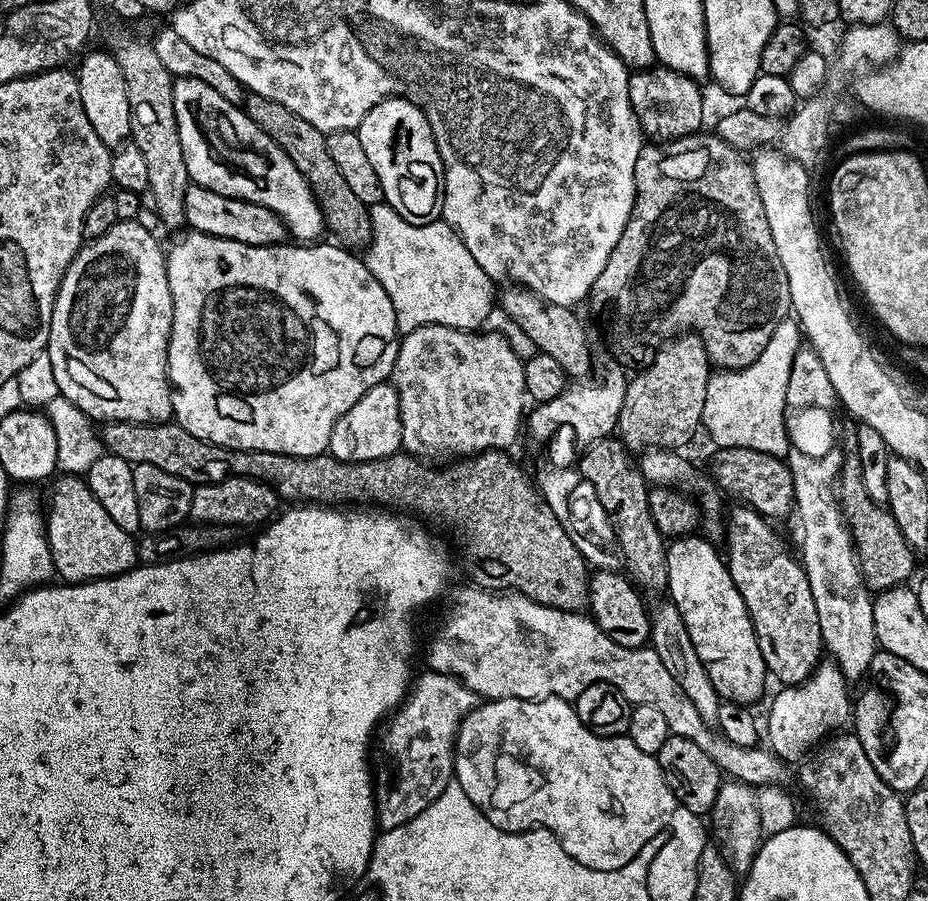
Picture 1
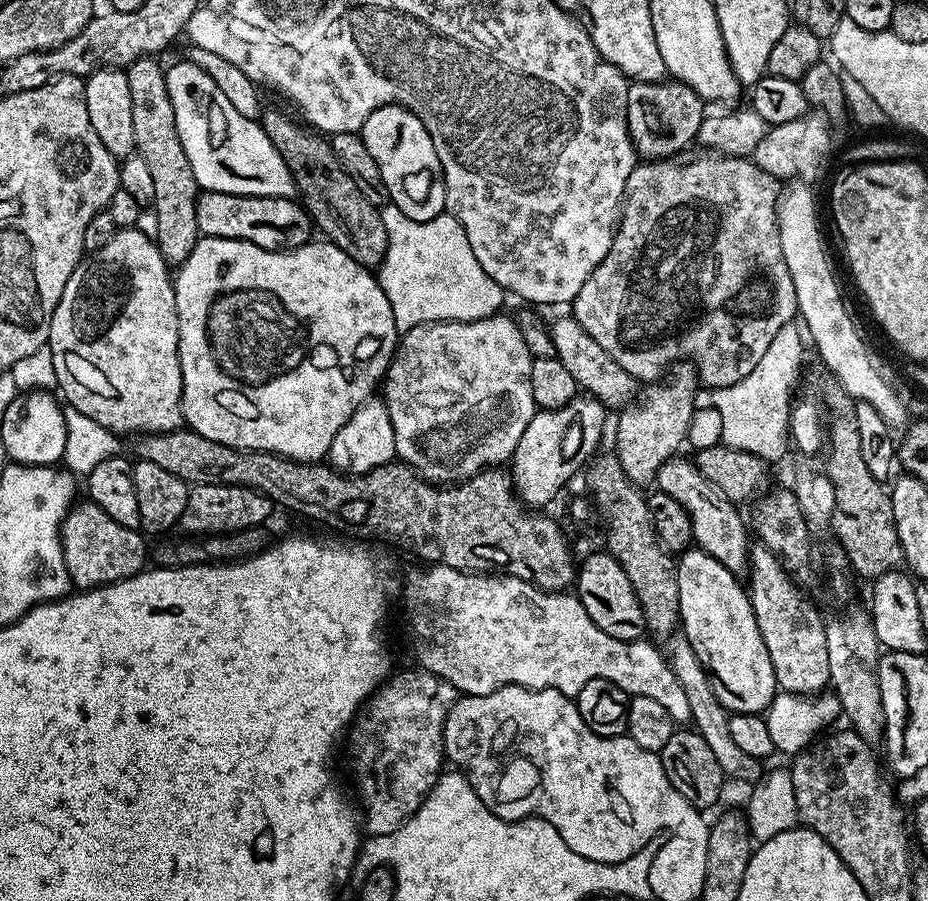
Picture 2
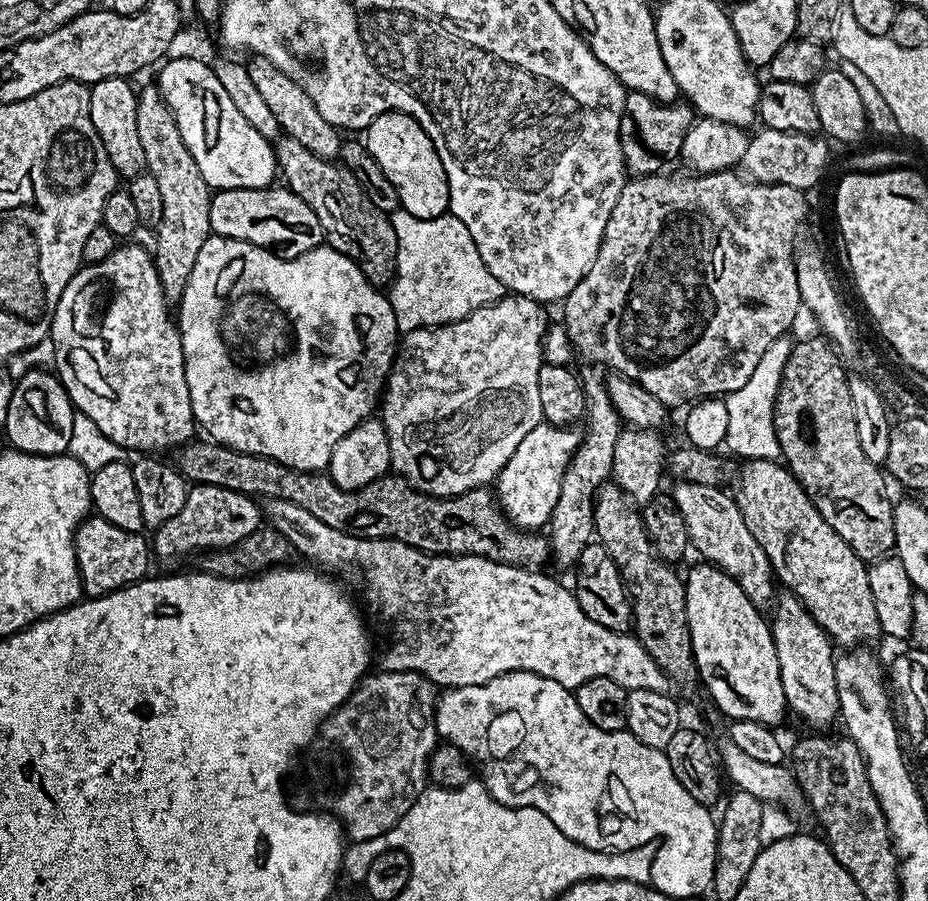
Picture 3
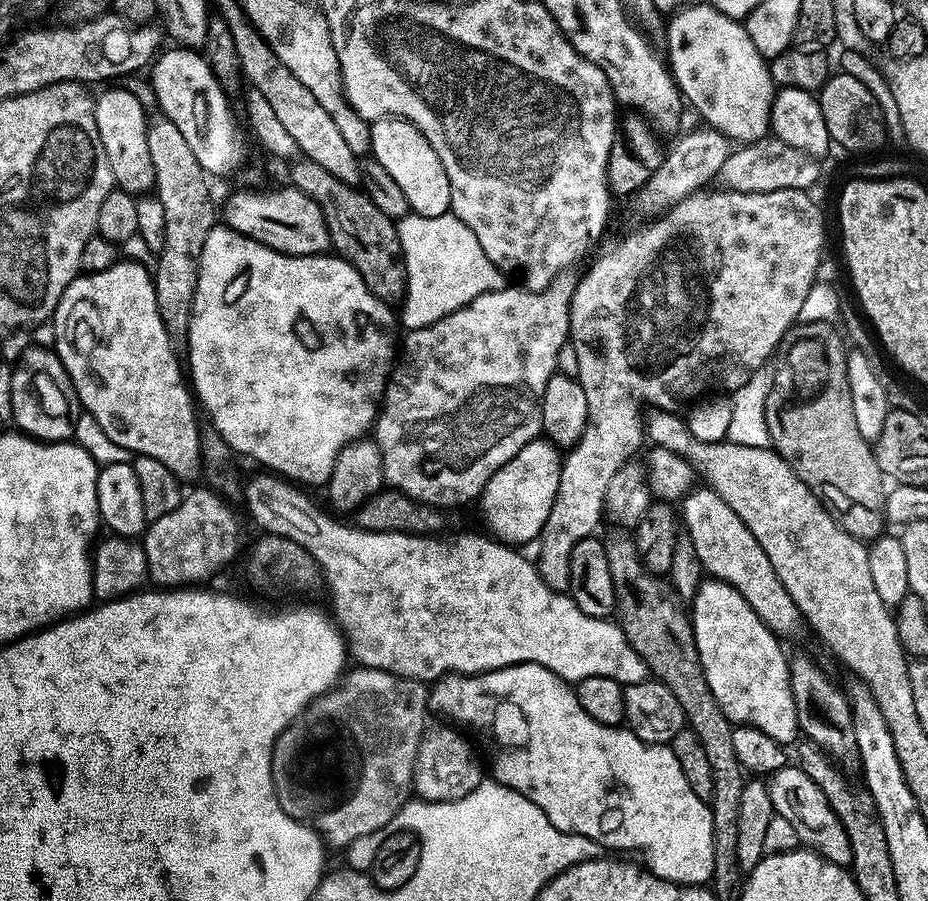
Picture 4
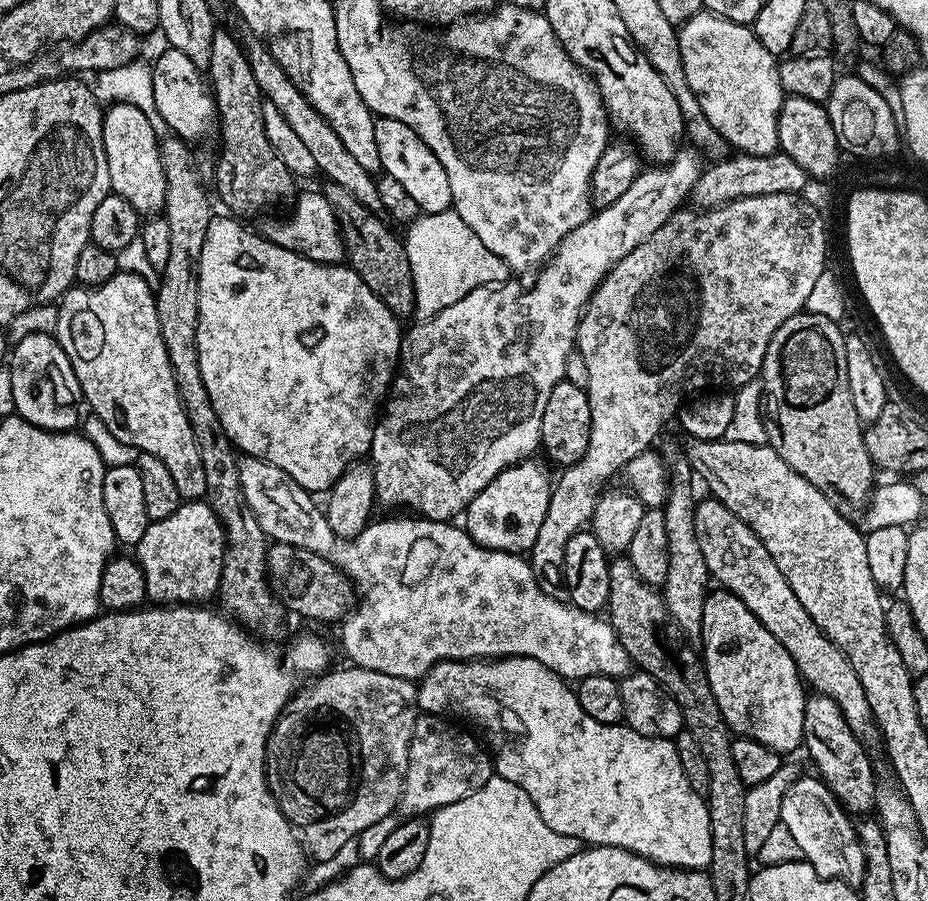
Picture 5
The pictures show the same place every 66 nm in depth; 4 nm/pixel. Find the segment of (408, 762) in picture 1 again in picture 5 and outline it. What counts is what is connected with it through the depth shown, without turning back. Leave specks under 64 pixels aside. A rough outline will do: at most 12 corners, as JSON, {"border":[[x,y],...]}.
{"border":[[365,668],[320,678],[364,744],[364,788],[312,824],[316,862],[397,811],[417,685]]}

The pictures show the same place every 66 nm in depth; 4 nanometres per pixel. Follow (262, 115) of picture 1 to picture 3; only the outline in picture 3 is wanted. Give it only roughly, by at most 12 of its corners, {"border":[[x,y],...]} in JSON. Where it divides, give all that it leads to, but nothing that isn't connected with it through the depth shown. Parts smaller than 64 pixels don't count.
{"border":[[281,135],[283,183],[327,247],[371,284],[396,274],[398,238],[358,178]]}

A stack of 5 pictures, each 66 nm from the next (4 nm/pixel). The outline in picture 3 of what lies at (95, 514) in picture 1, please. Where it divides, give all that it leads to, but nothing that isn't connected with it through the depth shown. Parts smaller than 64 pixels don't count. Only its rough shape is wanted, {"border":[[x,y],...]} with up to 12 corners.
{"border":[[95,514],[76,528],[84,596],[149,575],[150,544]]}

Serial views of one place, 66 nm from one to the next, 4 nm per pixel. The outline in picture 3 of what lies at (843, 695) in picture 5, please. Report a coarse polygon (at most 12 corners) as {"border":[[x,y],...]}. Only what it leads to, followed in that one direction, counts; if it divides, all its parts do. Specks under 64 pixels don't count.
{"border":[[723,487],[670,492],[693,549],[757,606],[774,575]]}

